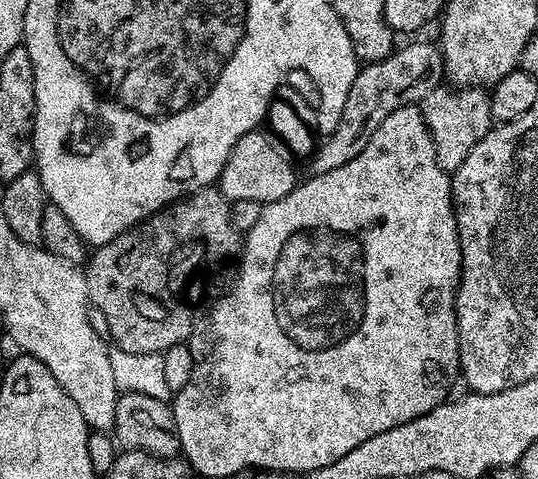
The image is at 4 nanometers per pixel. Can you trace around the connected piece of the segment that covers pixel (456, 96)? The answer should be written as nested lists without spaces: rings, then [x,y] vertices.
[[[439,85],[428,93],[421,101],[424,125],[428,125],[428,133],[432,137],[432,145],[436,149],[436,161],[440,169],[453,173],[464,165],[464,157],[476,149],[476,145],[490,131],[494,118],[490,108],[490,96],[481,87],[455,87]]]

